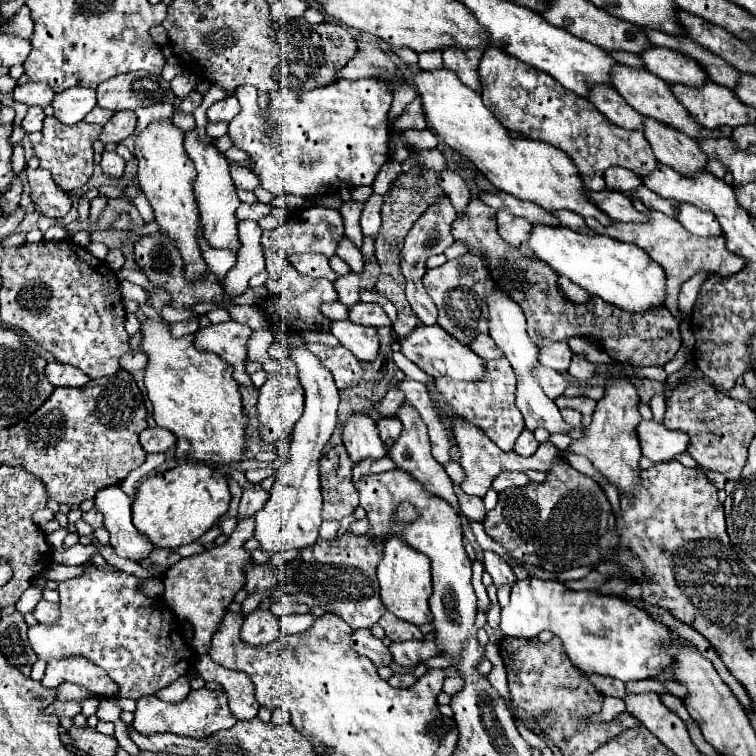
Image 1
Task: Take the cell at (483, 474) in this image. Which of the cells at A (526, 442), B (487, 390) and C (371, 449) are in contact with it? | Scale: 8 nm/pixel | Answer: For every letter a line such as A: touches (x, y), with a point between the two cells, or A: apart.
A: touches (526, 456)
B: touches (469, 420)
C: apart

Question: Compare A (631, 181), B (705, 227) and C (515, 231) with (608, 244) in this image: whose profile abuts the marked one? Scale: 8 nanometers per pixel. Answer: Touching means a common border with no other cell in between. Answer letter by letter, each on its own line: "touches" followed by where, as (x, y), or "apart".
A: apart
B: apart
C: touches (529, 245)

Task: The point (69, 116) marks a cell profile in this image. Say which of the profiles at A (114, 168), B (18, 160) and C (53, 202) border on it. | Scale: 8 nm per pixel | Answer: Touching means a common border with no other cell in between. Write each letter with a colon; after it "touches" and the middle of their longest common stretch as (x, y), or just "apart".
A: apart
B: apart
C: apart

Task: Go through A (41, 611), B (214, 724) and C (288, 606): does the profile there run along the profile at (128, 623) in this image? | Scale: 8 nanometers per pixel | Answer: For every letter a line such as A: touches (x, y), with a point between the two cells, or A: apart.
A: touches (56, 618)
B: touches (146, 695)
C: apart

